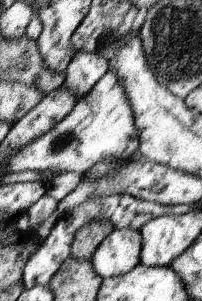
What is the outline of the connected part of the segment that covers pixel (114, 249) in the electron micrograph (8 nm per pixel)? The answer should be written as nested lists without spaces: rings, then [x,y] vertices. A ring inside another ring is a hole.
[[[132,228],[113,229],[101,241],[91,261],[103,279],[126,275],[142,262],[142,233]]]

